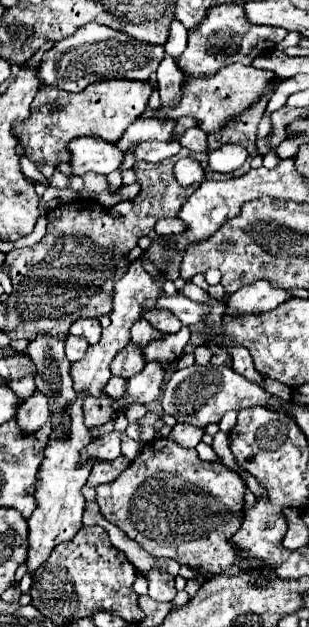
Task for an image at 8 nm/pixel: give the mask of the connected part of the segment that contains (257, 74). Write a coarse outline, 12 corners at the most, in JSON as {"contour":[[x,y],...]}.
{"contour":[[231,64],[213,76],[185,74],[179,104],[141,118],[191,116],[221,128],[273,80],[271,70]]}

